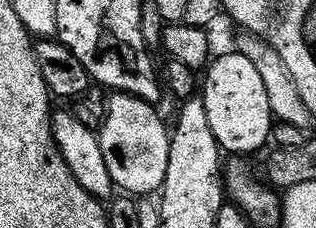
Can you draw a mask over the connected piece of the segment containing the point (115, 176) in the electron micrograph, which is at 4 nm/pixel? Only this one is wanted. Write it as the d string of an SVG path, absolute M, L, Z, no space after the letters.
M113 91L104 105L104 120L98 129L102 158L106 158L106 170L110 170L113 185L125 193L152 194L152 191L155 193L166 178L170 128L168 124L164 125L163 118L156 113L156 110L158 110L156 104L147 104L142 98L118 91Z

